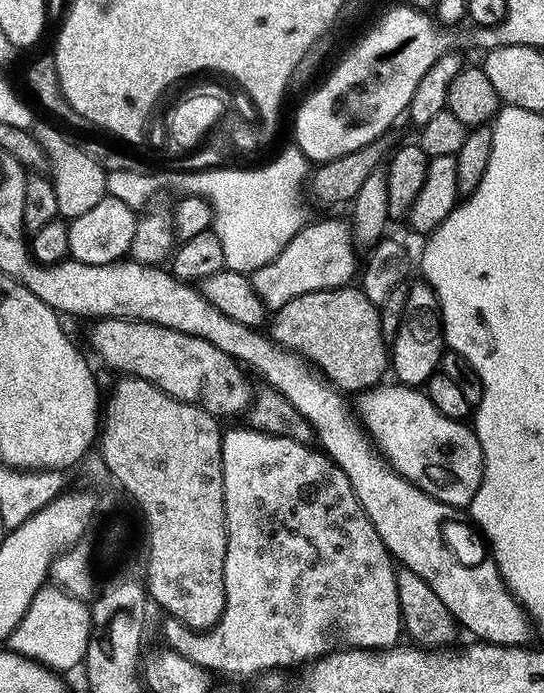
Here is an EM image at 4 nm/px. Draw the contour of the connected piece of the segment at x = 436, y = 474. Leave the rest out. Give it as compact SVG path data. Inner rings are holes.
M399 382L381 383L371 390L359 393L357 404L354 404L358 419L366 429L369 437L380 449L385 460L413 484L436 496L443 504L453 506L471 505L472 496L480 485L480 475L484 472L484 455L475 431L464 422L450 418L439 412L430 402L430 398L419 387Z

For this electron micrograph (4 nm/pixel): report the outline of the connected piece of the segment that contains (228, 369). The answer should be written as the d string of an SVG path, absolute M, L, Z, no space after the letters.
M97 319L93 324L92 348L106 363L157 384L180 400L202 404L213 414L242 412L249 407L252 389L244 377L245 369L236 357L228 356L210 341L153 322Z

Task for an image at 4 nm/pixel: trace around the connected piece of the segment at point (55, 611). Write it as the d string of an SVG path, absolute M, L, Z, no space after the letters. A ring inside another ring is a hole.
M45 586L30 602L23 620L10 637L11 651L39 661L53 670L72 668L85 659L88 637L92 633L93 617L83 608L81 601L56 586Z

